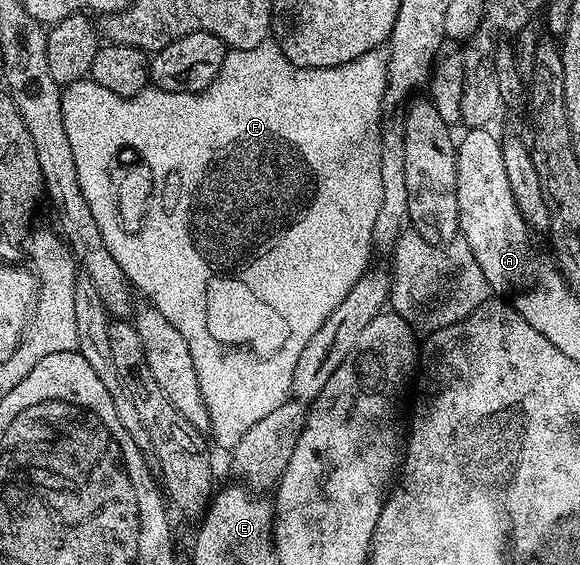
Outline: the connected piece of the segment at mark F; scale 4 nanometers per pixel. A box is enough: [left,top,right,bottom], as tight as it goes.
[60,41,388,447]

